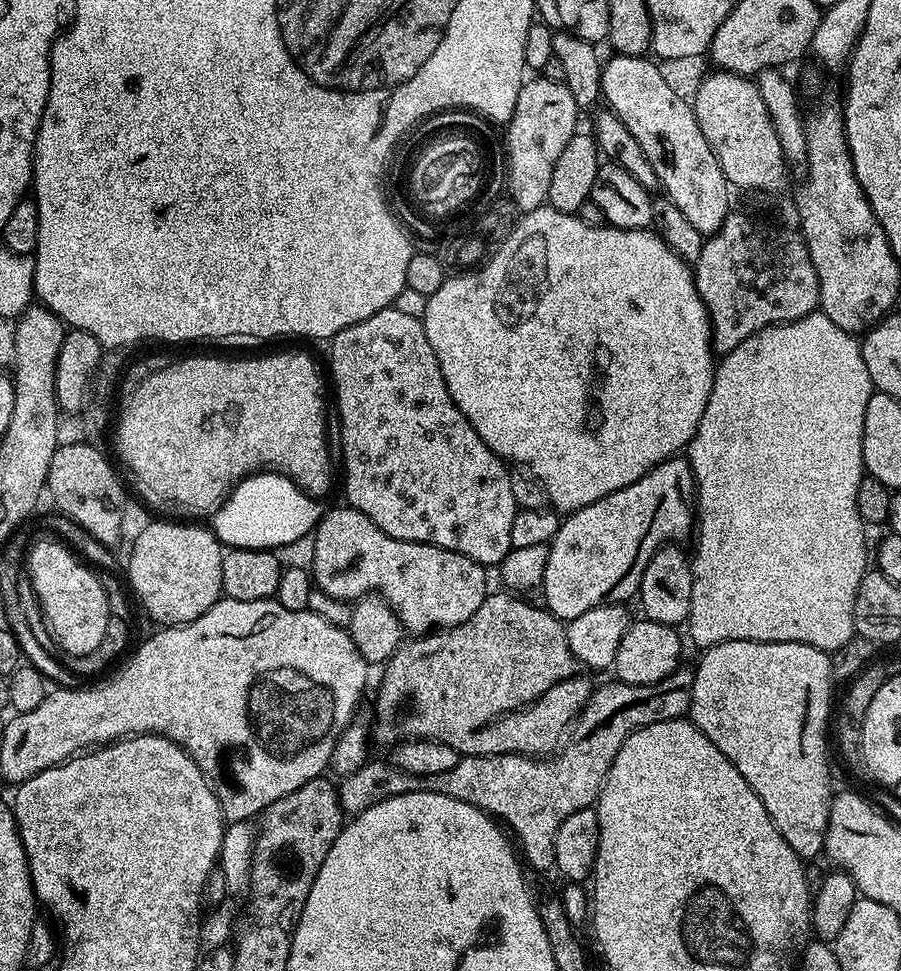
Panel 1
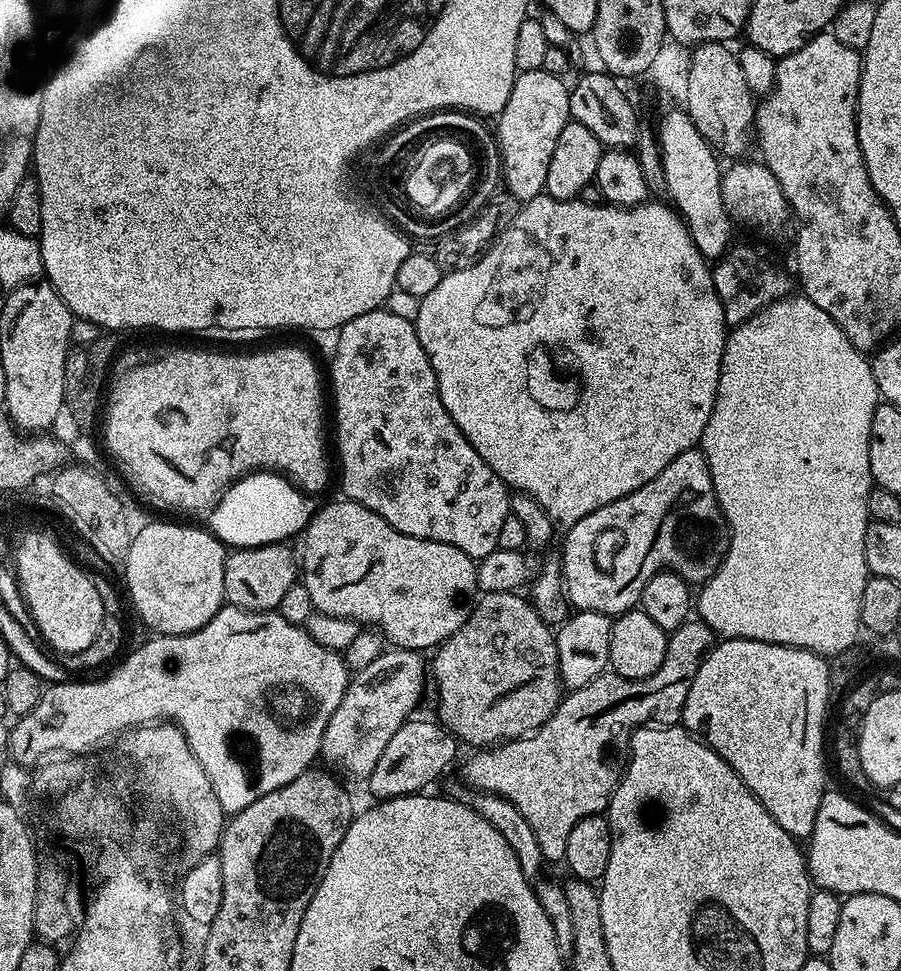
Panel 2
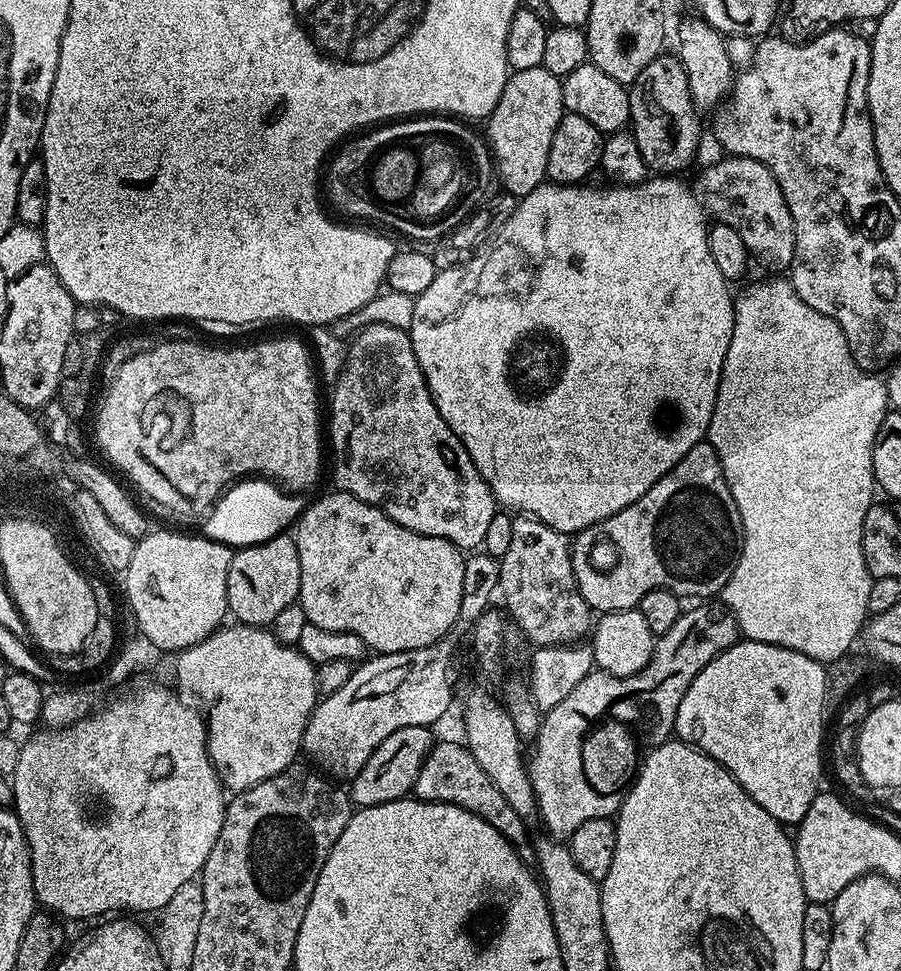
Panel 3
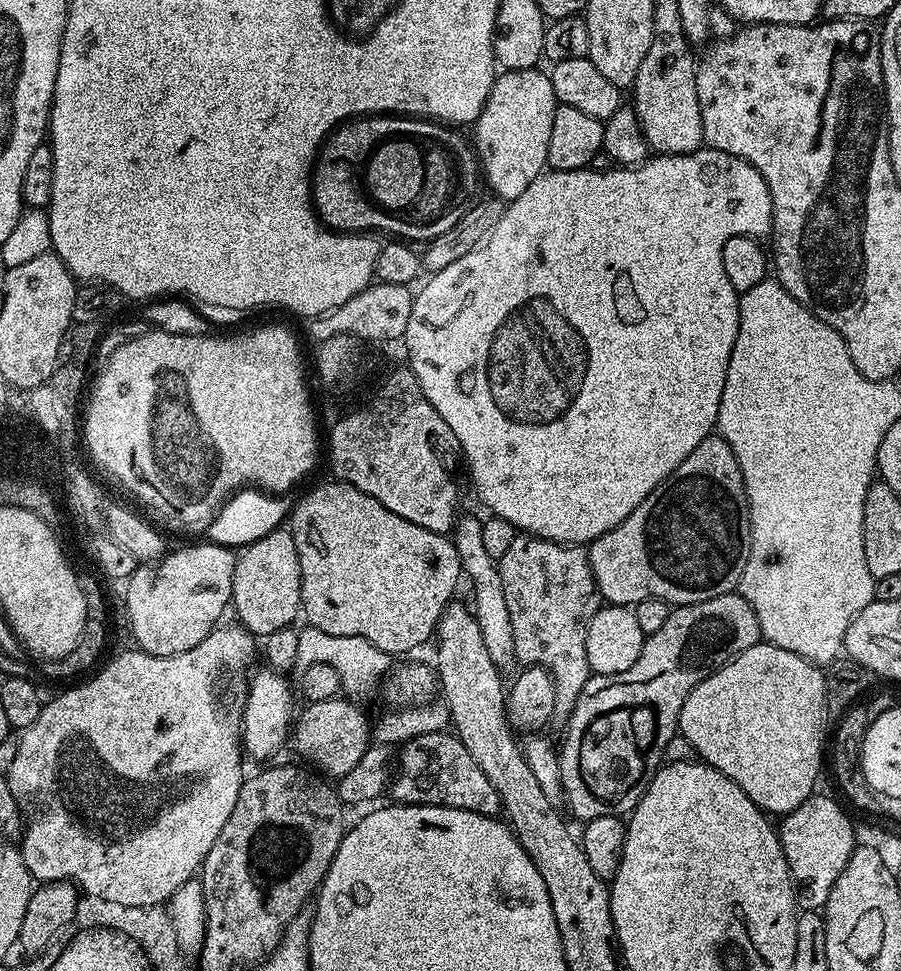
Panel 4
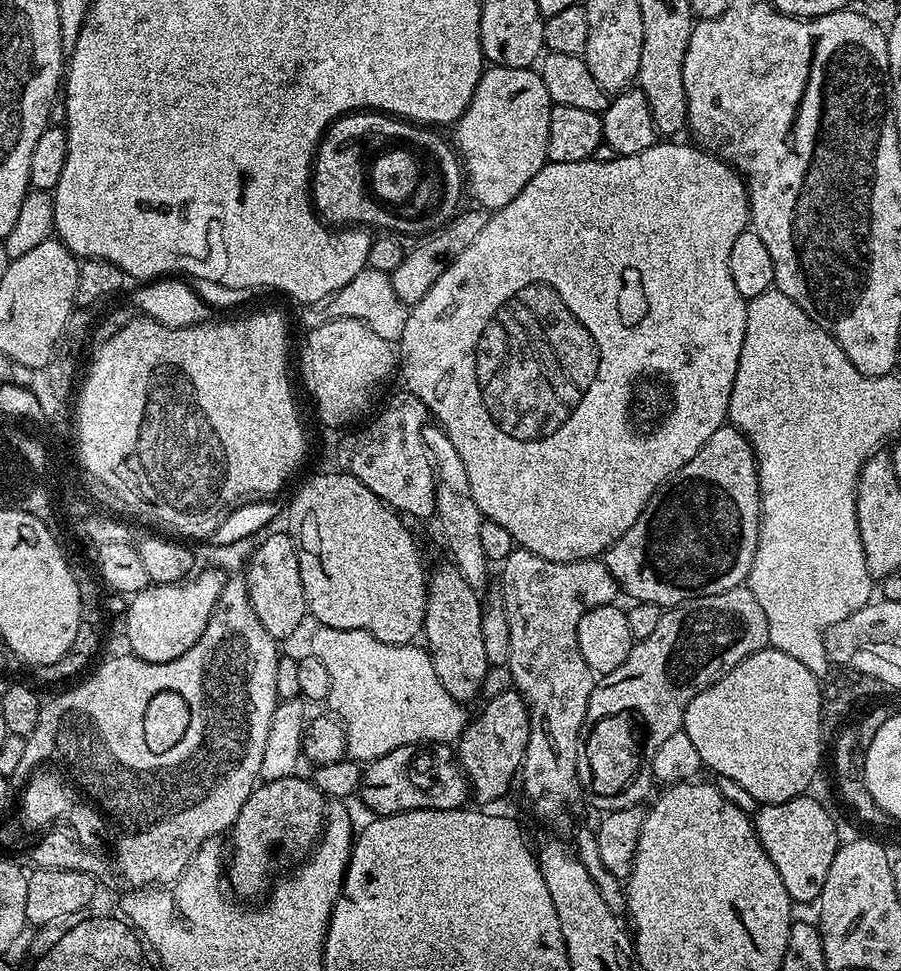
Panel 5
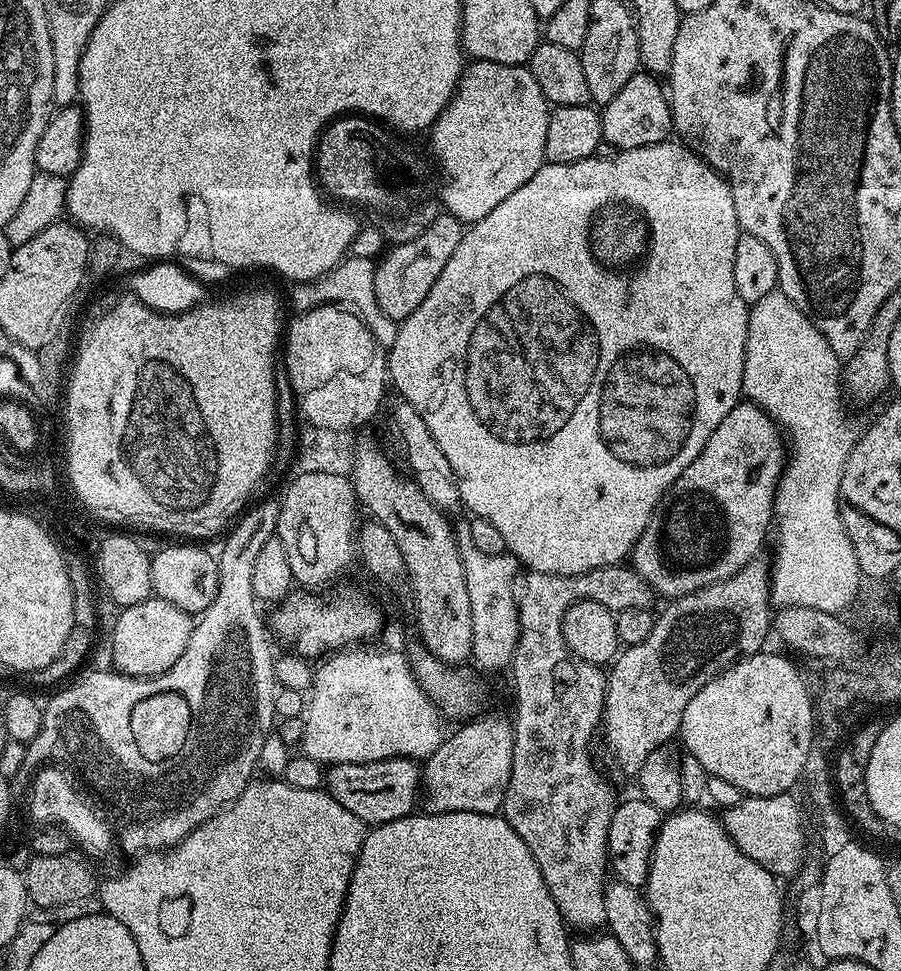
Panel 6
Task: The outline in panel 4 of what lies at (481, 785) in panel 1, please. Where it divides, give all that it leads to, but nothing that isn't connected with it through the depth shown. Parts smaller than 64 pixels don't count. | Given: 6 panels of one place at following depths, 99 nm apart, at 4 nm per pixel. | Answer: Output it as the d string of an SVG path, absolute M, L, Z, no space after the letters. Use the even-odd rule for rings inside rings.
M733 590L697 604L673 607L662 630L646 637L642 654L630 670L613 676L589 675L574 710L566 717L564 741L558 744L567 811L572 811L580 822L631 813L665 759L664 747L672 735L677 735L680 711L690 690L727 660L761 640L758 616L746 598ZM603 716L620 724L632 723L640 744L612 744L608 752L617 760L612 756L600 760L600 736L608 732L607 722L600 720Z

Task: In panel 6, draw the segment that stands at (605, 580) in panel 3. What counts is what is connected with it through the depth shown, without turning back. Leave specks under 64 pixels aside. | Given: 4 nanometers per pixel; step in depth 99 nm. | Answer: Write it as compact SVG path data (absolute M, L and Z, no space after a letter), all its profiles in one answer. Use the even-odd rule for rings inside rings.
M751 402L736 404L734 410L730 410L730 414L726 414L726 418L722 418L722 422L718 422L718 430L714 430L714 434L706 442L702 454L698 454L698 458L694 458L694 462L690 462L690 466L686 466L686 470L682 470L682 474L678 474L678 478L668 487L664 497L656 503L656 509L652 512L650 522L646 522L646 530L642 530L638 542L632 547L630 557L632 569L652 587L653 593L660 595L661 592L662 595L668 596L664 598L679 598L694 590L702 590L714 582L722 582L726 578L738 574L738 570L742 570L742 566L746 566L751 560L757 559L761 555L760 547L764 544L768 523L773 523L774 520L776 488L780 484L780 477L784 475L785 463L786 440L781 429L776 427L776 424L758 405Z

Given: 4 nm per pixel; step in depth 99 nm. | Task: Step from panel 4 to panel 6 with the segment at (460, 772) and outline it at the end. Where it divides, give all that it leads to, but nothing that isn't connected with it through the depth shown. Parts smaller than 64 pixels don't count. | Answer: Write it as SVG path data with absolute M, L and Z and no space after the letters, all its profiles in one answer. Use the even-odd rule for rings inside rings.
M406 756L379 760L369 764L334 764L326 772L326 790L340 803L350 810L350 814L357 816L365 826L375 826L394 822L403 816L413 815L412 808L422 796L422 768L417 761L410 760Z

